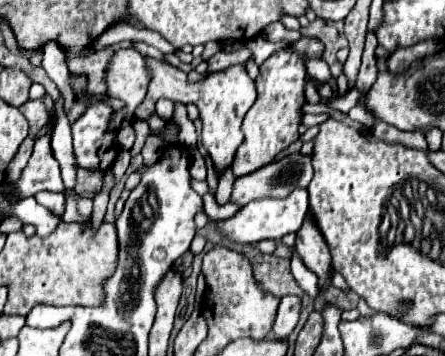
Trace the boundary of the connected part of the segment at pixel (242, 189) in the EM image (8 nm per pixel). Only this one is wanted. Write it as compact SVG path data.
M288 155L282 161L274 161L260 171L250 173L234 181L232 203L246 205L260 197L286 197L292 187L308 187L312 179L310 155Z

